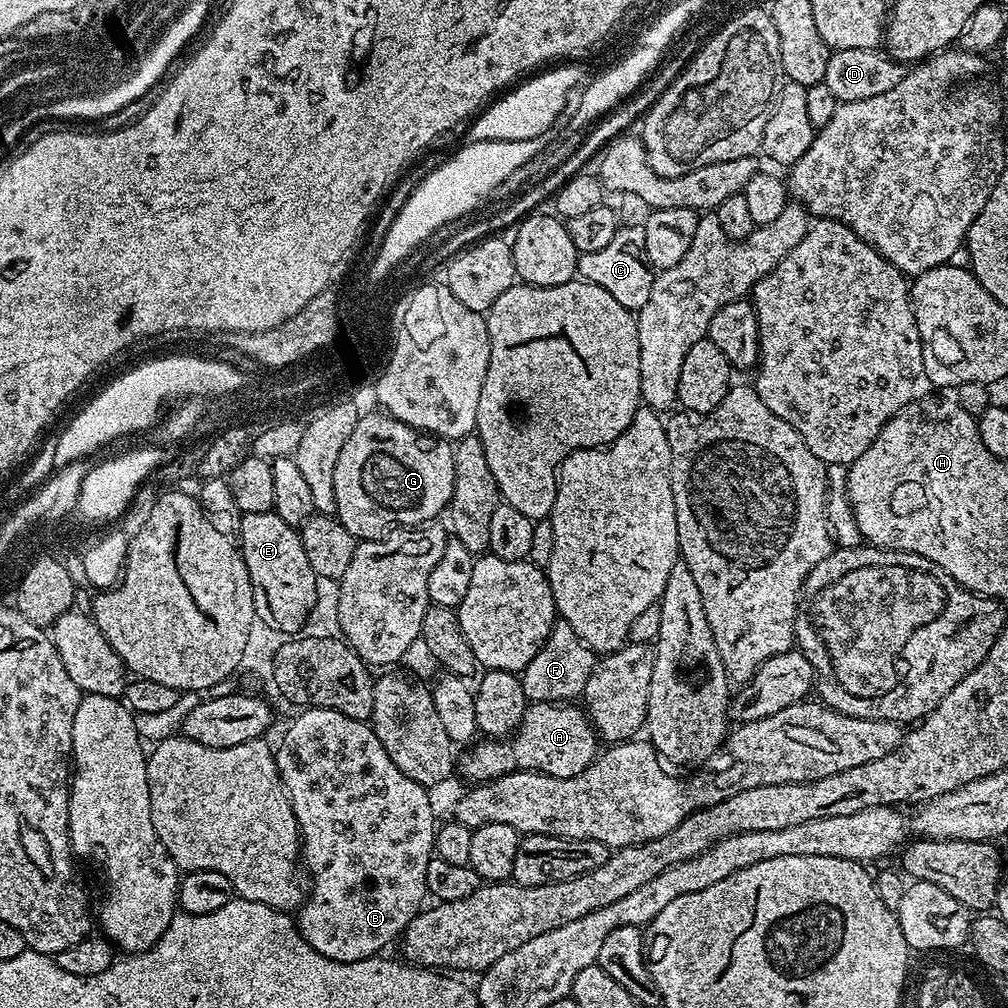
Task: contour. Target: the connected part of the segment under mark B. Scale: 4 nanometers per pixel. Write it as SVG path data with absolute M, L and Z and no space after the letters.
M305 707L303 710L297 711L296 714L297 716L289 722L288 729L285 730L284 737L280 740L280 745L277 743L274 748L278 774L281 782L284 783L284 789L288 792L288 801L300 827L298 856L302 861L302 868L307 879L308 876L312 879L312 888L310 884L310 891L305 895L304 903L298 909L300 917L297 915L294 923L300 930L300 937L318 954L347 964L358 962L383 953L385 951L383 948L391 940L392 943L399 941L400 937L404 935L408 923L422 911L422 905L425 903L423 900L426 900L428 896L426 866L430 866L430 862L434 859L438 819L436 820L436 812L432 809L432 800L428 797L431 796L429 789L406 778L406 774L402 774L402 770L398 770L398 766L394 766L394 762L390 762L390 754L386 754L382 742L378 742L371 723L348 718L344 714L340 714L338 710L332 709Z

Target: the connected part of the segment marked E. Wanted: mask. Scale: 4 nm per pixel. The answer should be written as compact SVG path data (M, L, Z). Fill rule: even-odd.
M275 510L245 512L240 517L238 547L250 574L256 616L276 630L289 634L299 633L299 628L307 622L316 604L318 585L314 570L310 570L306 550L302 550L299 531L282 522Z

